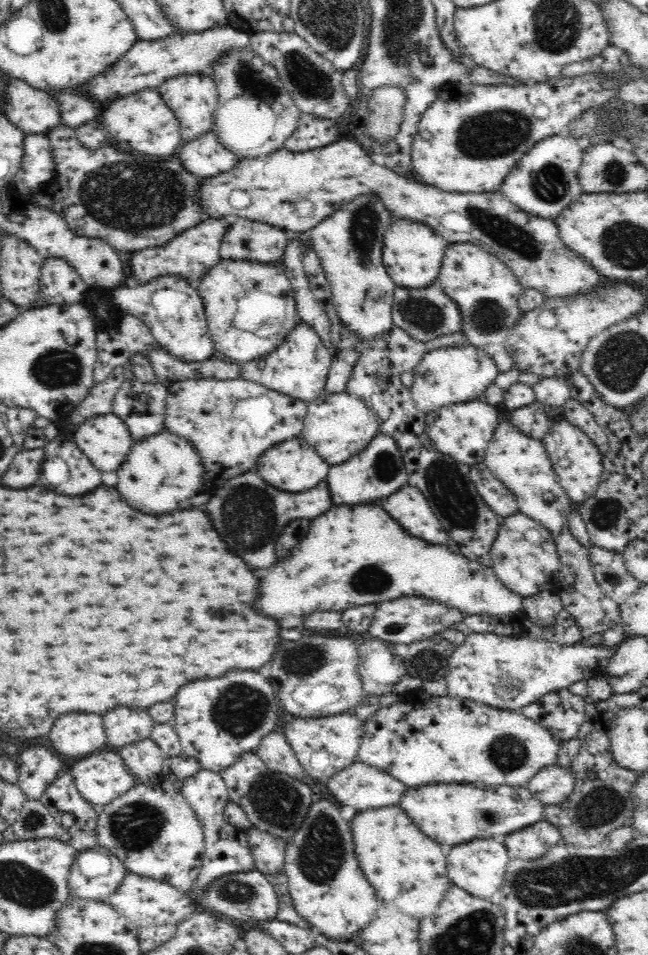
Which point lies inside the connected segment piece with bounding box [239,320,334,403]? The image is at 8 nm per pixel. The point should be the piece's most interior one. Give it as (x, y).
(299, 367)

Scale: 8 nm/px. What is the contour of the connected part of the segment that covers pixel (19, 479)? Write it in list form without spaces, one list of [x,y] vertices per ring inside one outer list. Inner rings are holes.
[[[21,449],[16,454],[14,462],[10,464],[10,470],[2,476],[2,484],[10,488],[26,488],[32,486],[40,476],[40,466],[44,460],[44,449]],[[24,450],[24,452],[22,452]]]

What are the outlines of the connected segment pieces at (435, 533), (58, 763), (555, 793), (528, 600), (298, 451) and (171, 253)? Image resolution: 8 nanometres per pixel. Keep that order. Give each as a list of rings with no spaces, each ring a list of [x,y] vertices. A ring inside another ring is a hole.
[[[406,484],[394,494],[381,499],[381,507],[400,524],[404,530],[432,544],[446,544],[448,534],[440,526],[433,510],[428,508],[429,502],[421,490]]]
[[[40,744],[22,746],[14,758],[19,772],[17,786],[30,800],[40,799],[64,767],[62,762],[69,762],[66,758],[58,760],[50,746],[42,748]]]
[[[564,762],[540,769],[527,784],[527,790],[543,805],[560,805],[574,791],[574,776]]]
[[[542,591],[529,597],[523,597],[523,610],[536,625],[547,629],[558,621],[558,614],[563,609],[561,598],[554,592]]]
[[[301,436],[292,438],[291,440],[278,443],[276,446],[270,447],[260,458],[258,458],[258,466],[256,472],[270,484],[274,484],[280,490],[286,492],[302,492],[302,490],[310,490],[314,488],[318,482],[322,482],[328,474],[328,464],[324,462],[324,458],[320,456],[312,446],[308,446]]]
[[[208,218],[206,222],[200,222],[194,228],[178,234],[168,244],[129,253],[127,256],[128,269],[125,283],[146,284],[146,282],[150,282],[152,278],[158,276],[177,274],[182,278],[186,278],[190,282],[190,286],[198,288],[200,278],[221,259],[218,250],[228,227],[228,218]]]

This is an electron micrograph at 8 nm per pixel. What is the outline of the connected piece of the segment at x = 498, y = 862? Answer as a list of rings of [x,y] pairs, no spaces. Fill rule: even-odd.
[[[492,838],[472,840],[472,842],[450,848],[450,854],[446,858],[448,858],[447,875],[452,884],[477,897],[482,896],[482,898],[489,900],[497,897],[498,886],[504,884],[502,880],[504,880],[504,874],[506,874],[510,860],[508,850],[500,842],[496,842]],[[482,886],[484,886],[484,894],[480,894]]]

